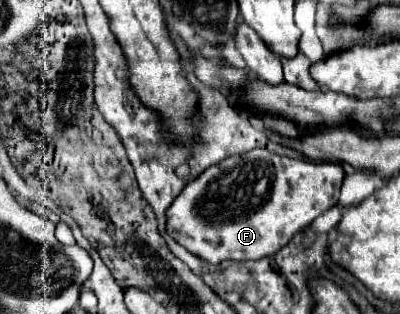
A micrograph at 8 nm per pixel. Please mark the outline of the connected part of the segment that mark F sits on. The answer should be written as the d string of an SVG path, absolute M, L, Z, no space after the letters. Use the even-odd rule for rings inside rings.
M252 149L252 151L246 151L242 155L232 155L230 159L222 159L222 163L216 163L214 167L208 167L200 179L194 179L190 181L182 193L172 201L172 205L166 209L166 231L168 235L172 235L182 247L186 247L192 255L196 255L198 259L210 263L210 265L220 265L222 261L230 259L230 261L258 261L258 259L264 259L264 257L270 257L274 255L276 251L280 251L296 233L300 233L302 229L306 229L318 215L322 215L324 211L332 209L336 203L338 203L338 191L340 191L340 185L342 185L342 179L344 179L344 171L338 163L316 163L316 161L302 161L302 159L290 159L290 157L282 157L282 155L276 155L268 149Z

